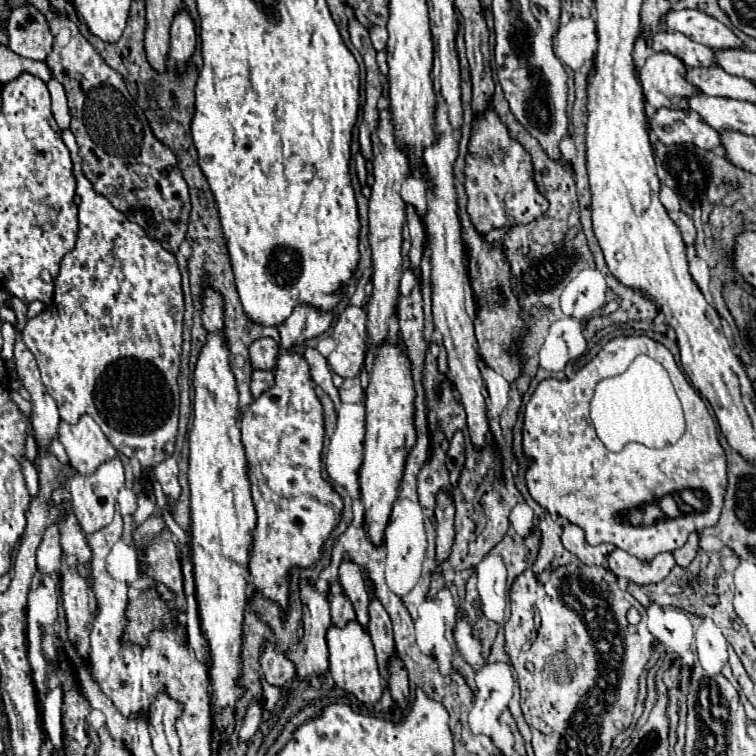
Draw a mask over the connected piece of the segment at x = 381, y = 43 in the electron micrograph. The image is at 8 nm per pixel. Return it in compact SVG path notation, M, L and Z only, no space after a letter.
M371 26L369 28L369 36L371 36L371 42L377 50L385 50L385 42L387 42L387 30L381 28L381 26Z

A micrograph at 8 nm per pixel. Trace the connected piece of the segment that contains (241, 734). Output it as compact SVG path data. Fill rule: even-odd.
M251 702L245 710L245 716L243 716L243 722L237 730L237 738L239 742L249 742L253 738L253 734L257 732L259 724L261 724L261 716L263 716L263 708L259 702Z

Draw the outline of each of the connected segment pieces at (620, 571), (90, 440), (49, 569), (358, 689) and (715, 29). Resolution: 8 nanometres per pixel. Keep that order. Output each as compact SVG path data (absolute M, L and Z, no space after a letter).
M615 548L609 554L609 570L615 576L623 576L635 584L661 582L671 572L673 566L675 566L675 560L673 560L673 554L669 554L669 552L657 554L651 562L641 562L619 548Z
M83 416L77 424L59 422L59 440L65 446L71 466L79 474L91 474L105 460L117 456L117 450L101 432L91 416Z
M51 524L41 540L37 550L37 568L43 576L61 570L61 542L59 542L59 526Z
M357 620L347 622L345 626L331 626L327 632L327 646L329 646L329 672L335 680L335 684L347 692L351 692L359 702L375 704L381 698L383 692L383 678L377 668L375 650L371 644L371 636L363 626L359 626Z
M675 10L667 14L665 20L667 30L681 32L687 38L705 44L713 50L731 50L731 48L745 48L743 42L719 20L701 10Z

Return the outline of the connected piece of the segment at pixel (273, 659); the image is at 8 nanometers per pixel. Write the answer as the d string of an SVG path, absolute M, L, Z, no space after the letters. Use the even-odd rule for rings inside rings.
M271 642L263 644L263 654L259 658L259 664L265 680L273 686L281 688L287 682L291 682L295 676L295 664L285 654L277 654L275 644Z

